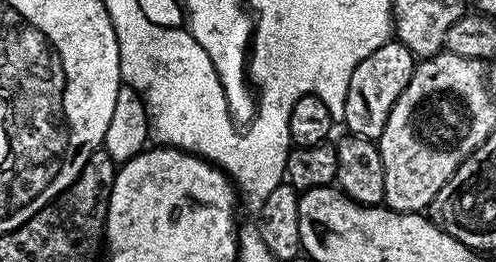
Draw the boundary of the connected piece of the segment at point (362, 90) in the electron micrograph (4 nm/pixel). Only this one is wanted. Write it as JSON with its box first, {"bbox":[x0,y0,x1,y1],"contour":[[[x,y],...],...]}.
{"bbox":[342,40,416,140],"contour":[[[398,40],[381,44],[377,52],[369,52],[369,56],[365,56],[365,60],[361,60],[357,68],[353,68],[353,76],[349,76],[342,125],[347,125],[351,129],[348,131],[356,138],[378,140],[381,132],[385,132],[385,124],[389,120],[389,112],[393,112],[393,104],[397,104],[397,96],[405,92],[405,84],[409,84],[416,65],[416,55]]]}

